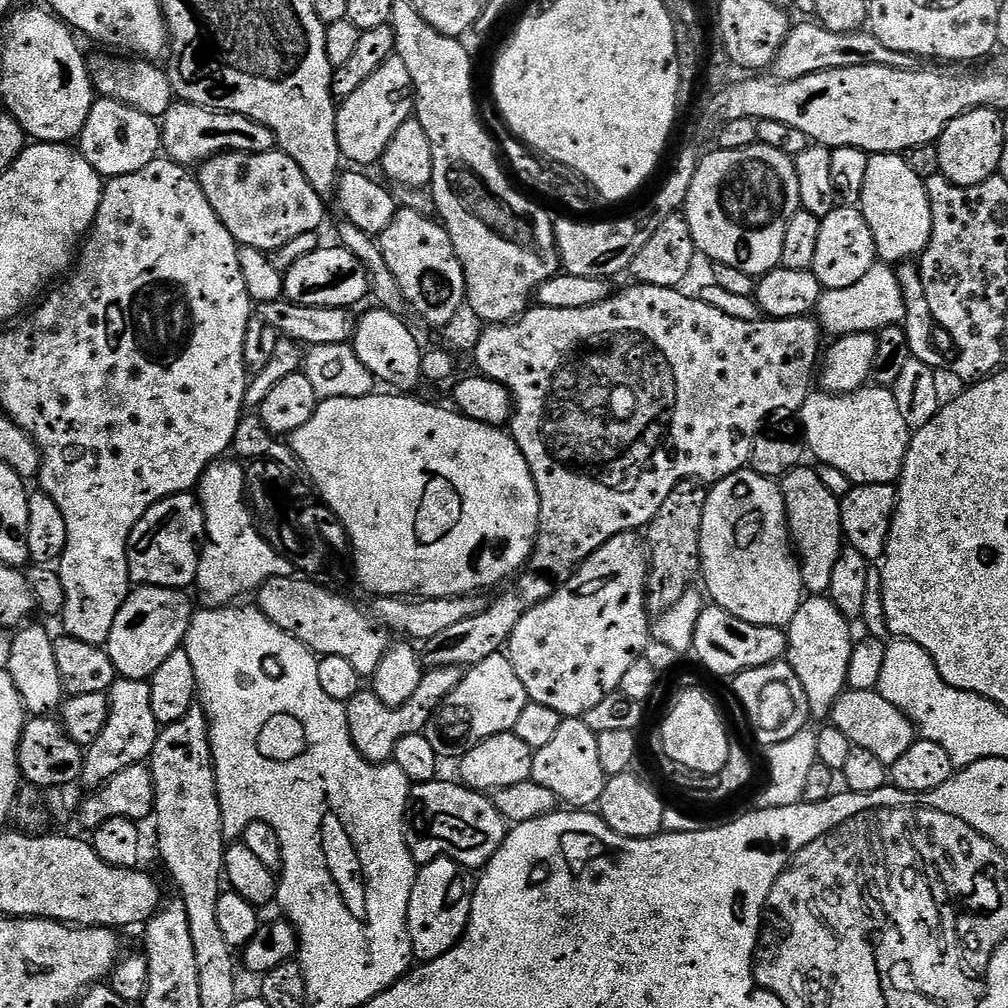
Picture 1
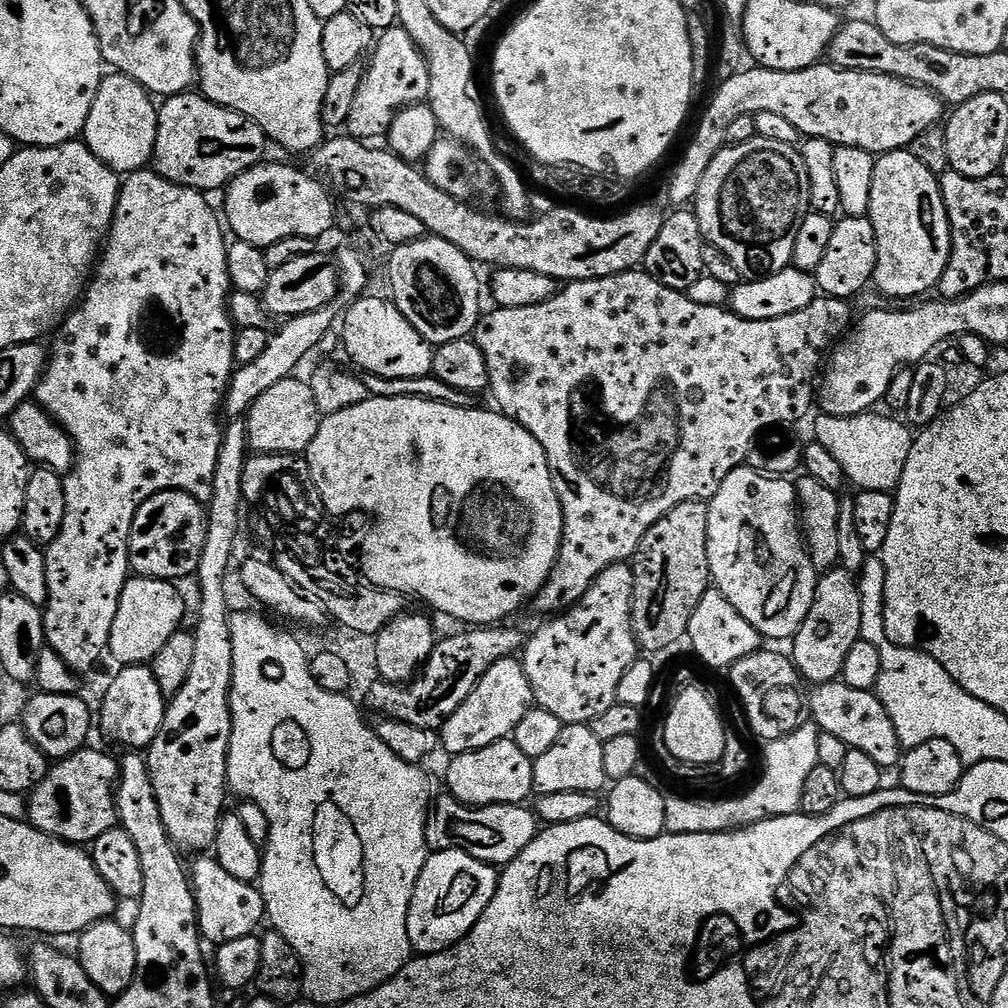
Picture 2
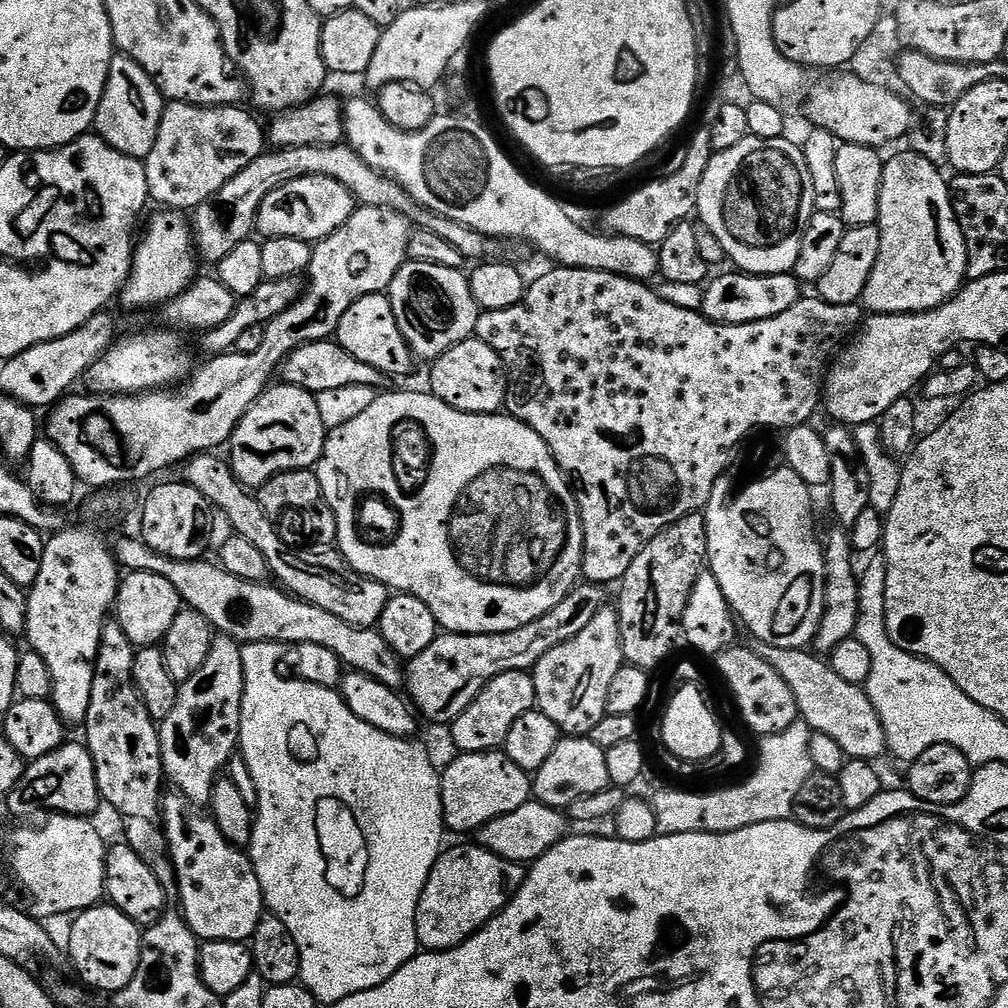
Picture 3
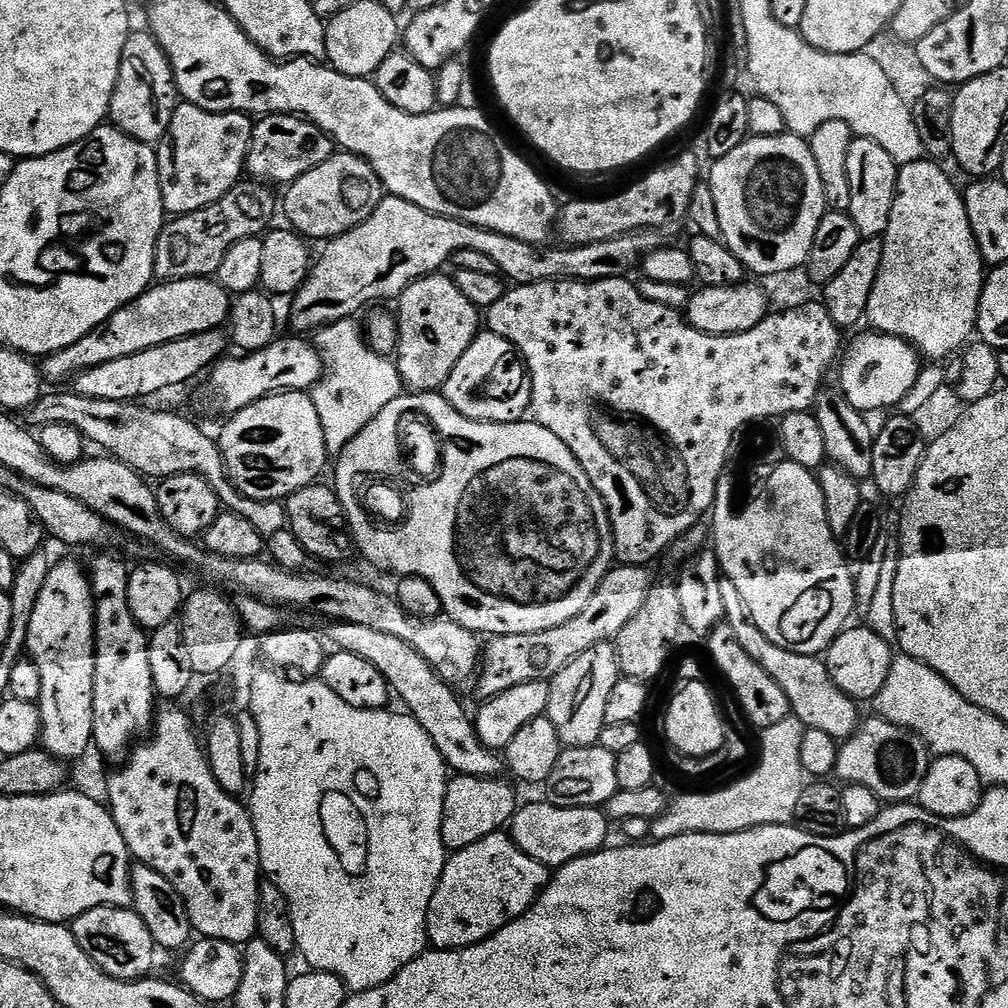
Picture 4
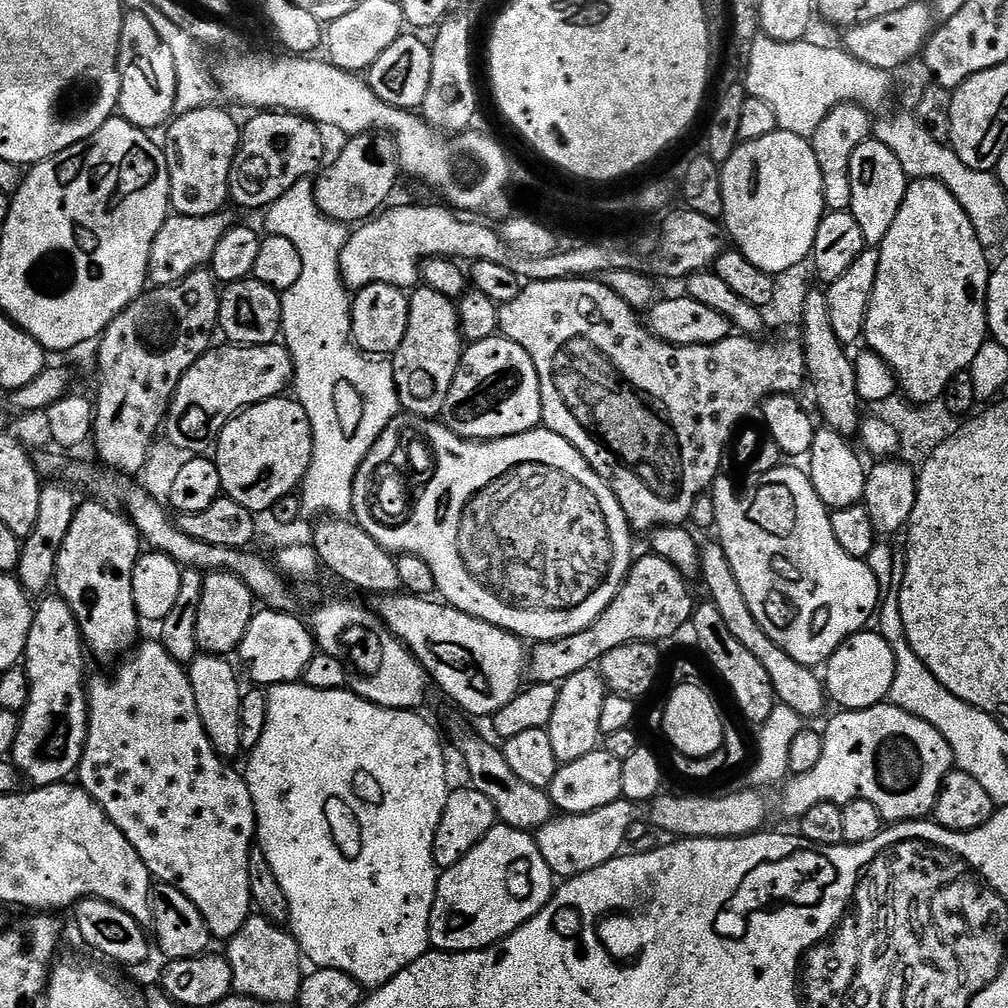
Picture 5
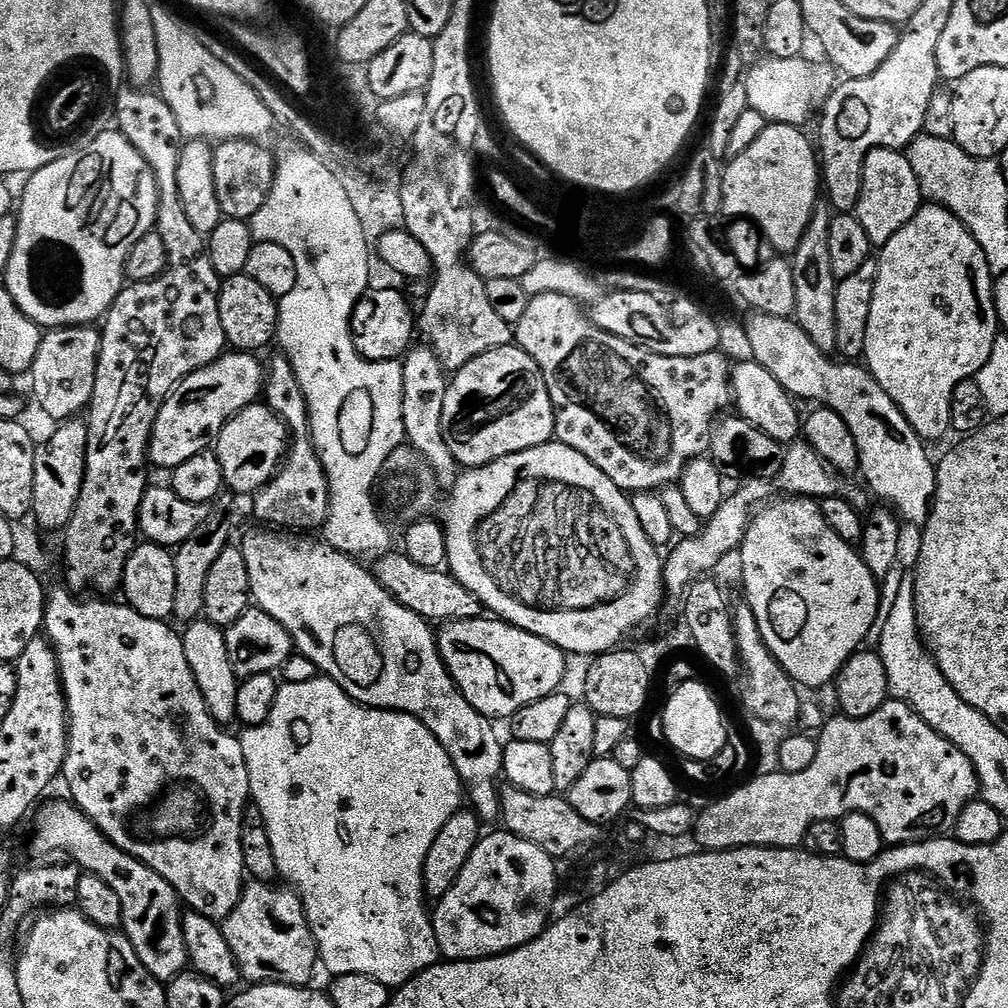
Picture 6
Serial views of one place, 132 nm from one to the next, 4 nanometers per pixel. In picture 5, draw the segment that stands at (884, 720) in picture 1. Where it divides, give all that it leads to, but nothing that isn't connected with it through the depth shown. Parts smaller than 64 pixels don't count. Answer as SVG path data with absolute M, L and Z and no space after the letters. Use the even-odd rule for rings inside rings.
M712 542L703 543L700 549L700 578L703 578L708 590L707 599L714 606L718 606L723 620L726 621L726 630L762 662L766 674L770 674L770 682L776 691L776 698L779 703L785 704L790 709L796 711L803 718L816 716L824 708L826 703L825 681L813 669L805 664L794 662L786 650L782 650L776 645L768 635L758 626L754 618L749 601L746 599L746 588L740 585L740 580L736 577L736 572L732 569L732 560L728 557L728 552L720 544Z

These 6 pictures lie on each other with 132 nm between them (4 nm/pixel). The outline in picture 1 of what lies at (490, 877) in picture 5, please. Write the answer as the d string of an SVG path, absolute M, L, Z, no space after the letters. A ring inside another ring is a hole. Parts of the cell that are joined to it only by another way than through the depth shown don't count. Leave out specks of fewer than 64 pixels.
M445 856L431 860L417 871L408 906L408 938L412 943L413 957L417 961L436 960L449 952L463 936L470 904L465 897L463 900L458 893L452 892L452 887L459 882L460 875L460 865Z

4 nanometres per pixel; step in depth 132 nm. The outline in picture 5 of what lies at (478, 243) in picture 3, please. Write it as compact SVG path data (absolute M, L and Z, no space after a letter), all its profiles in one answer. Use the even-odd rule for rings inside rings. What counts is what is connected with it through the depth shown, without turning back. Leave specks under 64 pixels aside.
M223 211L209 216L169 215L162 230L154 234L154 242L150 246L148 284L152 288L169 288L180 284L190 274L207 269L214 258L218 242L222 242L224 235L234 226L234 220L224 215Z

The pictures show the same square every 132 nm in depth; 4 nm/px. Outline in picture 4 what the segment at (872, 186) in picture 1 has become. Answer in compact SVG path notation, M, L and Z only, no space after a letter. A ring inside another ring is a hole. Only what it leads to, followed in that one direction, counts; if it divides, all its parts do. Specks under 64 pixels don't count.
M931 158L899 165L894 206L882 237L882 266L874 282L874 290L870 290L866 320L872 323L869 325L875 331L897 336L911 344L925 361L944 362L955 357L973 339L986 265L972 233L961 189L956 189L951 178L940 168L943 167Z

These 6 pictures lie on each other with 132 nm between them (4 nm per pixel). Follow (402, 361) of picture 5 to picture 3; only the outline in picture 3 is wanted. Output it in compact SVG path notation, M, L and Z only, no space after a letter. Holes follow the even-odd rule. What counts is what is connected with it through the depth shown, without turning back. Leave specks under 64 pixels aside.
M408 260L394 274L386 295L393 306L398 330L421 361L434 361L446 354L450 346L473 339L482 309L474 302L468 276L461 269Z

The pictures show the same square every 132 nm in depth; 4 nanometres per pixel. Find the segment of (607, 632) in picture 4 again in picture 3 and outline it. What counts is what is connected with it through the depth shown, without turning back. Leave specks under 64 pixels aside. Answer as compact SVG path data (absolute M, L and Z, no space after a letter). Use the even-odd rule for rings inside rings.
M581 582L576 585L570 595L562 598L562 602L558 602L558 606L554 606L554 610L550 610L550 614L542 614L542 618L529 622L527 626L522 626L518 630L506 630L502 634L449 632L437 635L436 640L430 642L430 646L426 646L426 650L422 650L422 654L411 657L406 664L406 689L408 688L409 692L407 695L410 697L415 711L421 717L426 716L436 724L451 725L452 721L462 714L462 710L466 710L466 706L470 706L470 702L474 702L474 698L478 698L480 691L495 676L507 672L531 673L536 663L542 658L546 658L546 654L550 654L550 650L554 650L554 646L570 642L570 638L574 638L574 634L586 630L586 626L590 626L594 616L609 603L608 596L604 592L607 592L605 585Z

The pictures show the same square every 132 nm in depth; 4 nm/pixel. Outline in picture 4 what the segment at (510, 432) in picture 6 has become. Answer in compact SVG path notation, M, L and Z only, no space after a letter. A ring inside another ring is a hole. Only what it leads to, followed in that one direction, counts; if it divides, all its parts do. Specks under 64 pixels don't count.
M487 330L481 331L474 342L470 342L466 354L458 358L458 366L450 370L450 378L446 378L442 394L450 406L458 410L458 414L471 420L481 420L484 424L514 424L523 421L532 407L532 383L519 352L509 340Z

